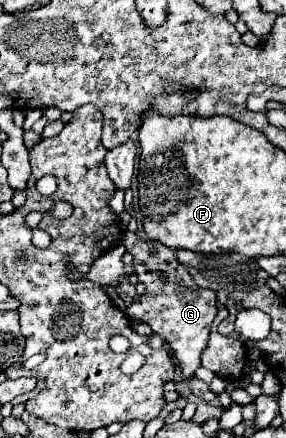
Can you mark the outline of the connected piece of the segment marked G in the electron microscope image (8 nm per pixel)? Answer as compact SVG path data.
M131 231L123 233L123 245L133 255L135 273L145 285L145 295L141 295L135 305L131 303L127 307L127 317L147 323L153 333L169 343L181 367L183 379L195 377L195 371L201 365L201 353L207 347L209 327L217 315L217 293L195 285L189 271L175 271L175 253L169 247L163 247L161 243L149 239L141 239L137 233Z

